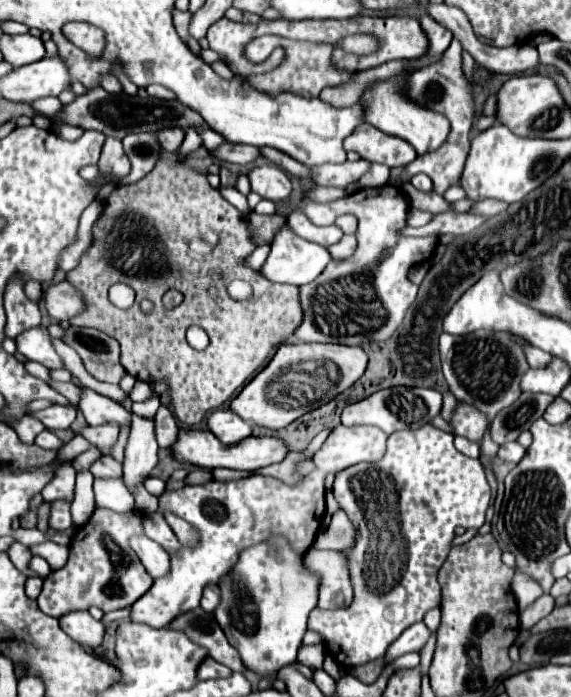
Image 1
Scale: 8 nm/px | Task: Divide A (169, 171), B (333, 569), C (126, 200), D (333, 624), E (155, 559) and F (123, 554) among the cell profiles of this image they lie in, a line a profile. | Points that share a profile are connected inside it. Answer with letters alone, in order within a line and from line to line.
A C
B
D
E
F

